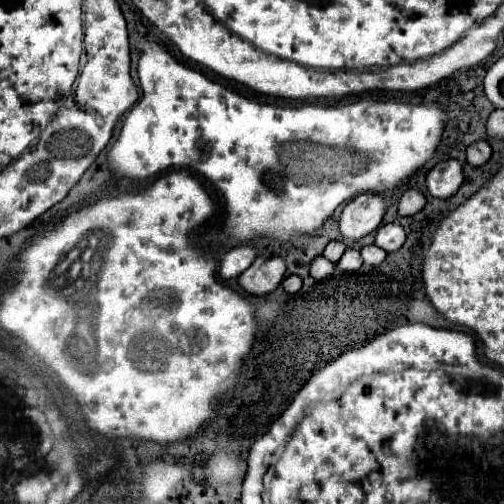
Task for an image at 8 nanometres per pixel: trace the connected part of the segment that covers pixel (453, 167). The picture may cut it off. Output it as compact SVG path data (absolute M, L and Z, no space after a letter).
M449 158L433 166L427 174L427 190L435 198L449 198L453 196L463 182L463 170L459 160Z

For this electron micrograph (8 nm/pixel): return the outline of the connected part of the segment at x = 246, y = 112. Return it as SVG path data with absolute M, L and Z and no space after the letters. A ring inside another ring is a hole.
M147 44L143 48L137 72L139 72L139 84L141 84L143 94L141 94L141 100L129 110L129 114L127 114L127 118L123 122L121 134L119 134L117 142L113 144L113 148L109 150L109 166L115 170L115 174L127 176L127 178L147 178L151 174L157 174L159 170L169 168L169 166L189 166L189 168L197 170L199 174L209 178L223 192L223 196L227 200L225 228L229 230L231 236L235 236L239 240L251 240L253 236L273 236L273 238L289 240L291 236L313 232L313 230L321 228L325 218L331 216L333 210L341 202L351 200L353 196L357 196L361 192L377 192L377 194L381 194L385 190L391 190L399 180L411 176L417 168L421 168L433 156L433 152L435 152L435 148L439 144L445 120L447 120L447 116L443 114L443 110L439 110L437 104L417 104L417 106L411 106L411 104L399 104L399 102L373 102L373 100L357 100L357 102L349 102L349 104L343 104L343 106L304 103L300 107L280 107L271 106L271 104L257 104L257 102L251 102L251 100L247 100L247 98L227 90L225 86L221 86L217 82L211 82L201 72L185 68L183 64L177 64L177 60L167 50L163 50L157 44ZM267 174L273 174L275 178L283 180L283 192L281 194L275 194L275 190L265 186L265 176Z

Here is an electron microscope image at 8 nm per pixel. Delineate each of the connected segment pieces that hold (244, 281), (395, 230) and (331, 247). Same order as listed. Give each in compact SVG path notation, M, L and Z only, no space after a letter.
M257 256L255 262L239 276L239 284L255 296L273 292L285 276L285 260L281 256Z
M383 224L377 230L375 244L381 246L383 250L387 250L387 252L399 250L403 246L403 242L405 242L405 230L399 224Z
M331 240L329 244L327 244L327 248L325 248L325 252L323 252L323 256L325 258L329 258L331 262L339 262L339 258L343 256L343 252L347 250L347 246L345 246L345 242L343 240Z

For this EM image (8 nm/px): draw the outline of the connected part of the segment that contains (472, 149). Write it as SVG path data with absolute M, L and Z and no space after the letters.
M479 140L467 148L467 162L471 166L483 166L491 156L491 146L487 140Z

